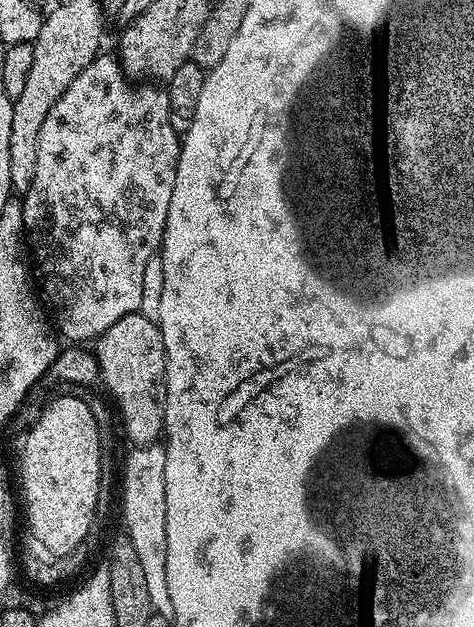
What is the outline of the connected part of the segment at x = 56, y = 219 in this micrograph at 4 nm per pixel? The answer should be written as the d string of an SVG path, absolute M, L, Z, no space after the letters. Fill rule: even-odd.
M99 55L92 63L88 63L88 67L84 67L84 71L80 71L80 75L76 75L76 79L68 83L68 91L64 91L64 95L56 101L56 107L48 111L48 119L44 119L44 127L40 127L40 147L36 151L36 176L32 178L32 187L28 187L28 191L21 198L28 249L36 269L38 264L38 269L42 272L42 285L46 288L47 297L45 300L48 305L50 300L49 308L52 310L57 332L63 338L66 336L65 340L70 343L93 342L104 331L108 331L108 327L112 327L116 319L124 319L124 315L139 312L144 271L147 270L148 261L155 257L162 247L162 236L168 219L168 203L172 203L172 187L176 187L180 135L172 127L165 88L157 89L154 86L157 84L154 83L138 84L142 83L131 80L117 56Z

